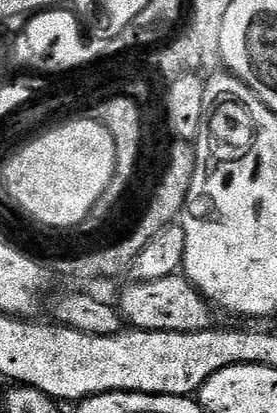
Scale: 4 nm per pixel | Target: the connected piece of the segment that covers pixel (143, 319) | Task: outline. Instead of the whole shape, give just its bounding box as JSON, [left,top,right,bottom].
[119,274,215,333]

